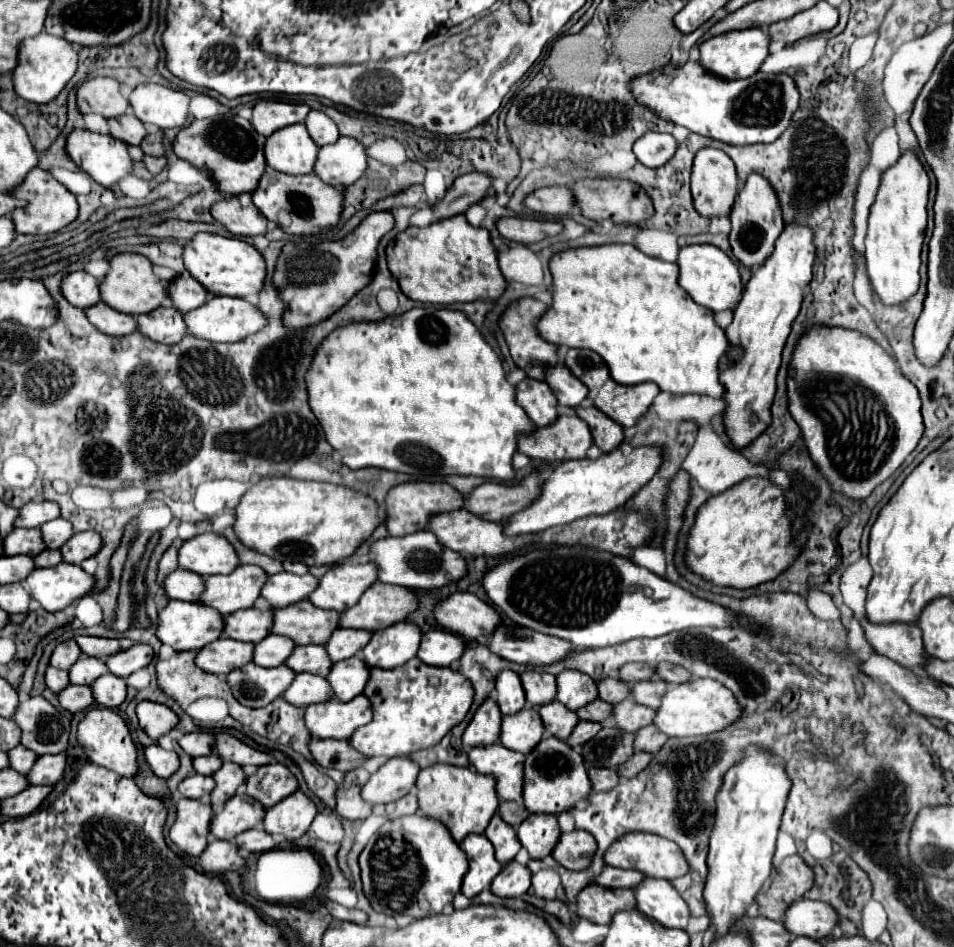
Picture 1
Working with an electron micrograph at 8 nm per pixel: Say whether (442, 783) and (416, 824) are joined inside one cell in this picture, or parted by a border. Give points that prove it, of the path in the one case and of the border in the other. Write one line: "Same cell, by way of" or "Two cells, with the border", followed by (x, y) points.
Two cells, with the border (423, 815), (425, 817), (430, 817), (431, 819), (440, 821), (449, 830), (449, 833), (451, 833), (453, 839), (458, 844), (460, 844)

